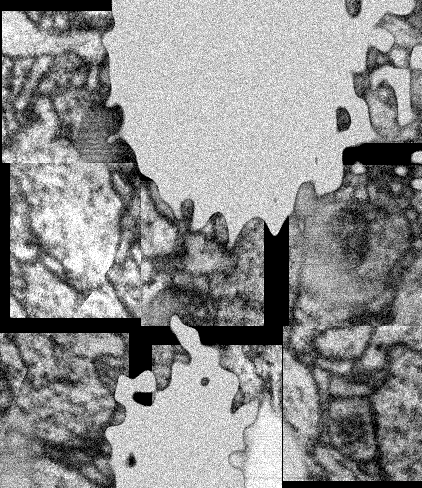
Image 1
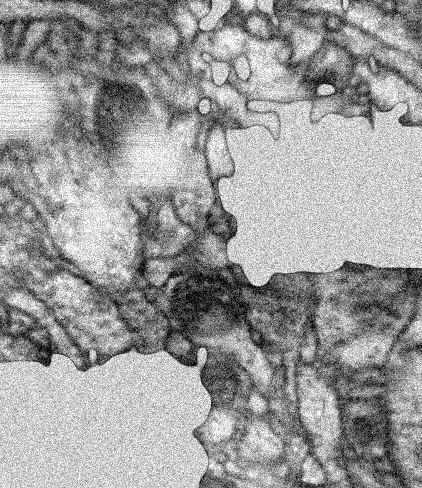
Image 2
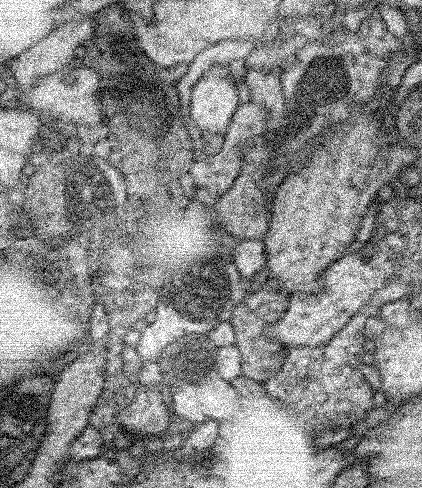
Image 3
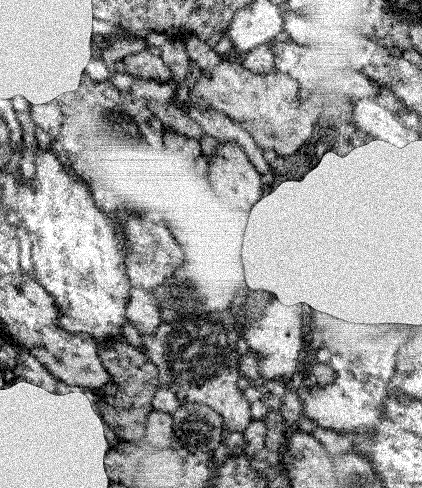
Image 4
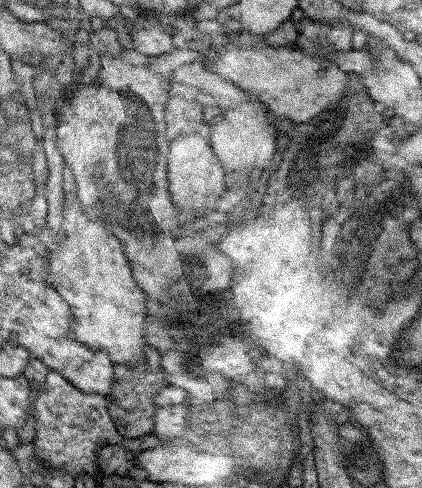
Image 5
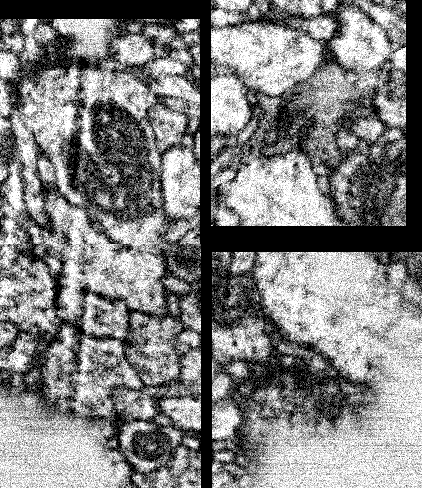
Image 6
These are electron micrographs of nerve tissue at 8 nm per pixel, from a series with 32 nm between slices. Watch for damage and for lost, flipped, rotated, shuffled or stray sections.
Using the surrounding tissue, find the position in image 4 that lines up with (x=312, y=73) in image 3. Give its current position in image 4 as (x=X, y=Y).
(x=132, y=131)

